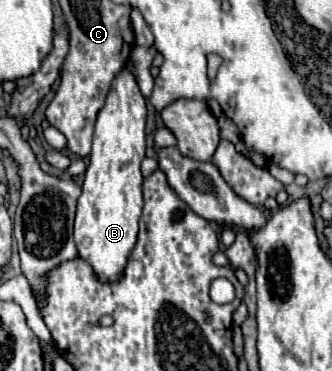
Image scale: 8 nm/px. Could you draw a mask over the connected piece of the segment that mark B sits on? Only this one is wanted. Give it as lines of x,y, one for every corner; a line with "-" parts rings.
125,67
115,77
107,101
97,115
91,163
85,171
75,217
75,245
79,257
93,267
101,283
115,283
121,279
137,241
143,209
143,176
139,167
145,159
145,117
145,97
131,71

